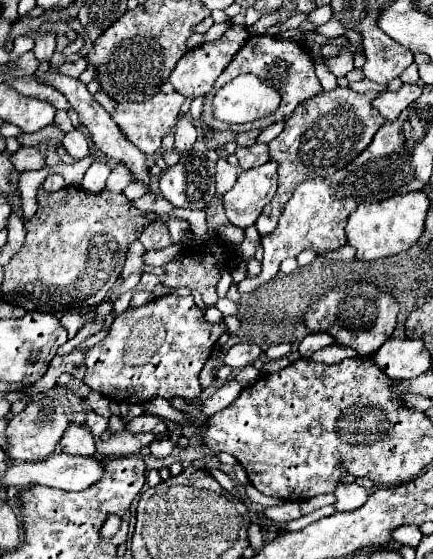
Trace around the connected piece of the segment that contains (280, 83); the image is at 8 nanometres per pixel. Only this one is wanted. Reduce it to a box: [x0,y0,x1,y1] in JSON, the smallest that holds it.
[201,34,323,130]

